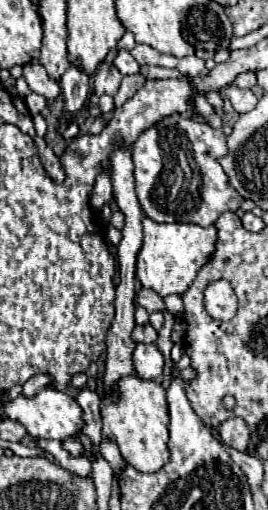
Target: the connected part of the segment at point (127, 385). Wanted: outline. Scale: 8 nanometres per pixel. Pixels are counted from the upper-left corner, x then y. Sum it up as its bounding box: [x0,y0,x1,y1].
[102,377,170,473]

